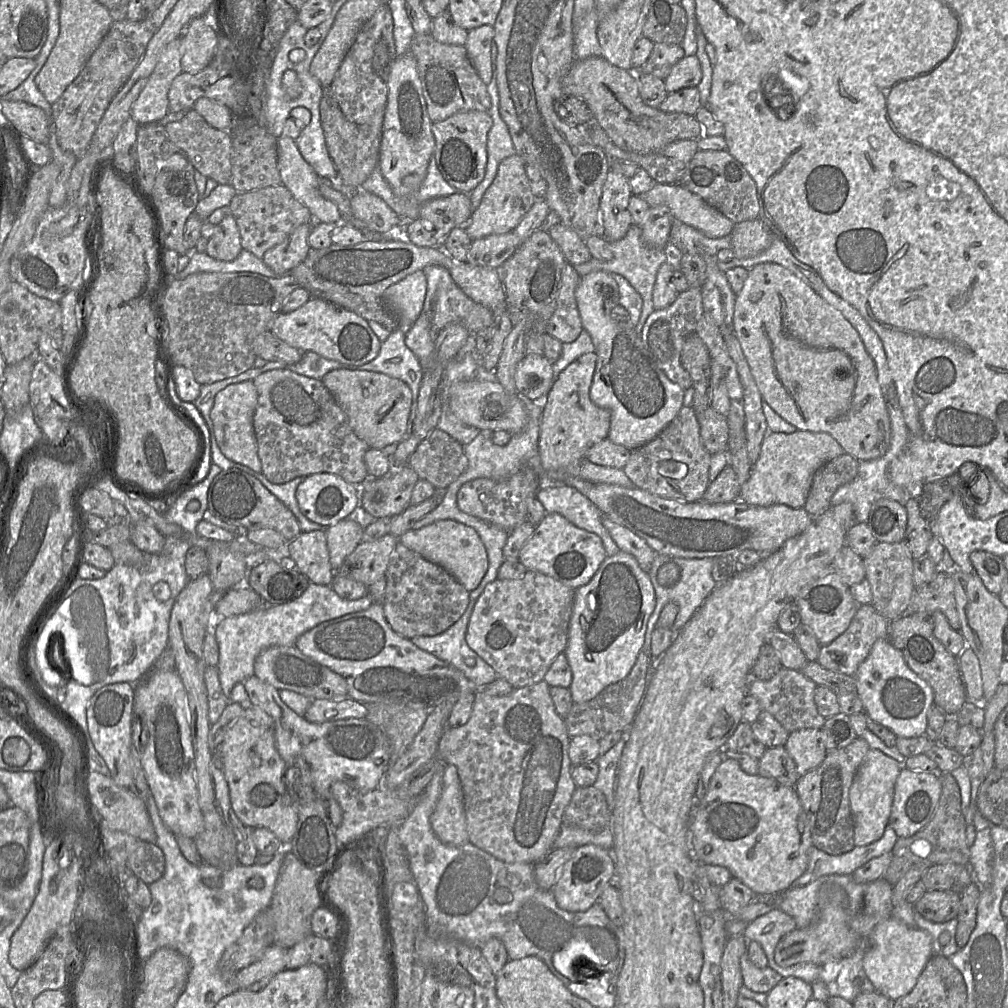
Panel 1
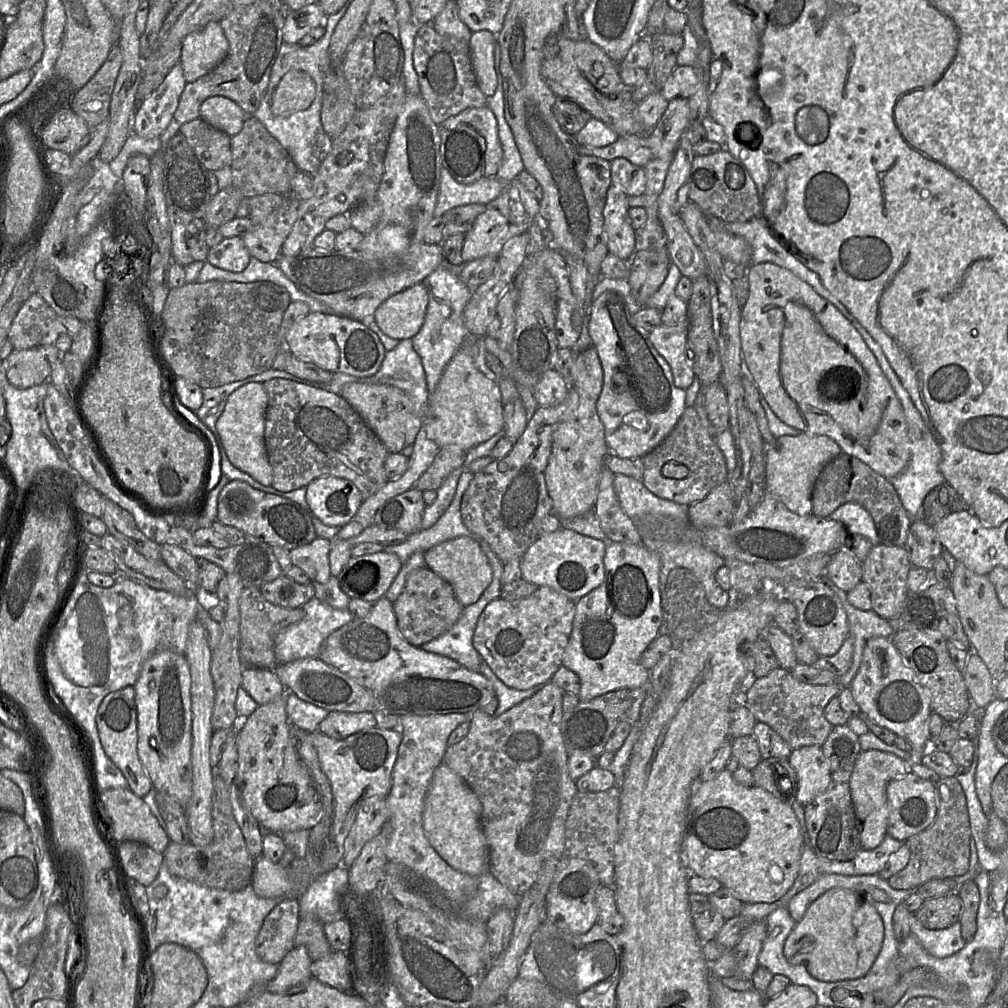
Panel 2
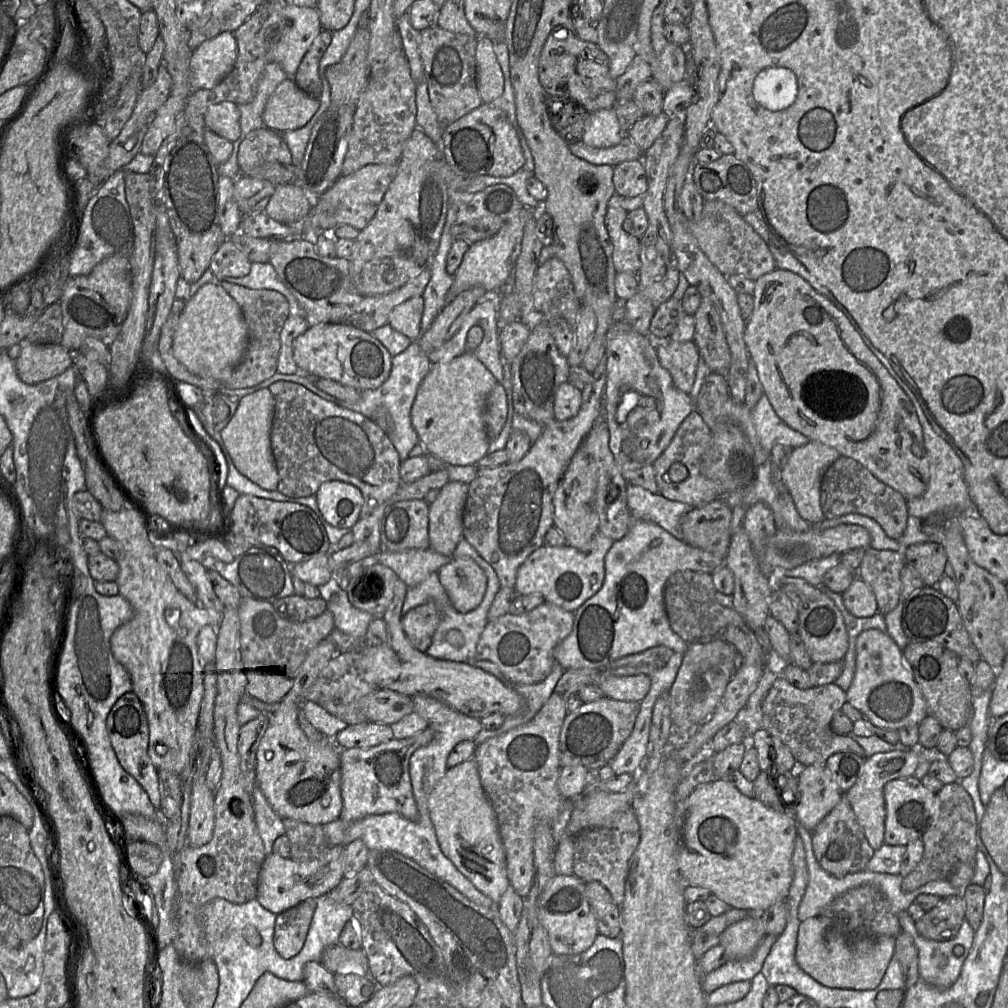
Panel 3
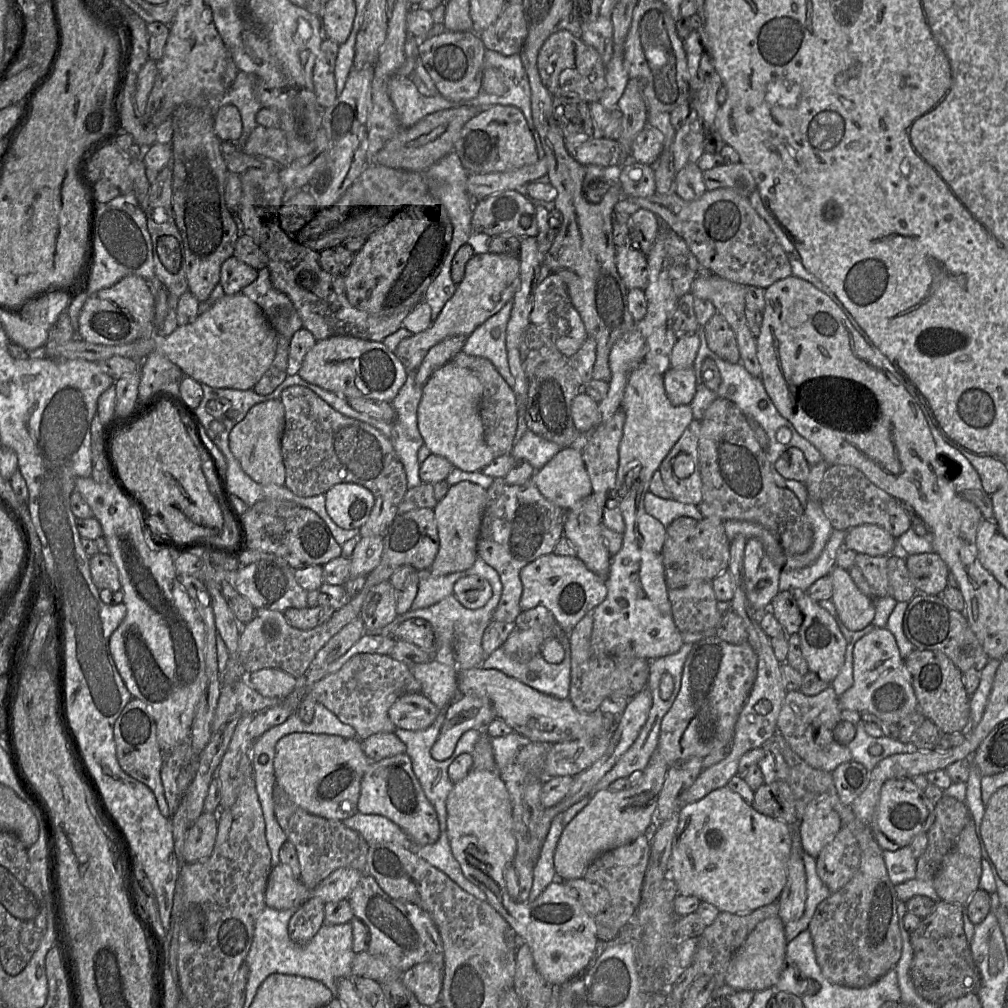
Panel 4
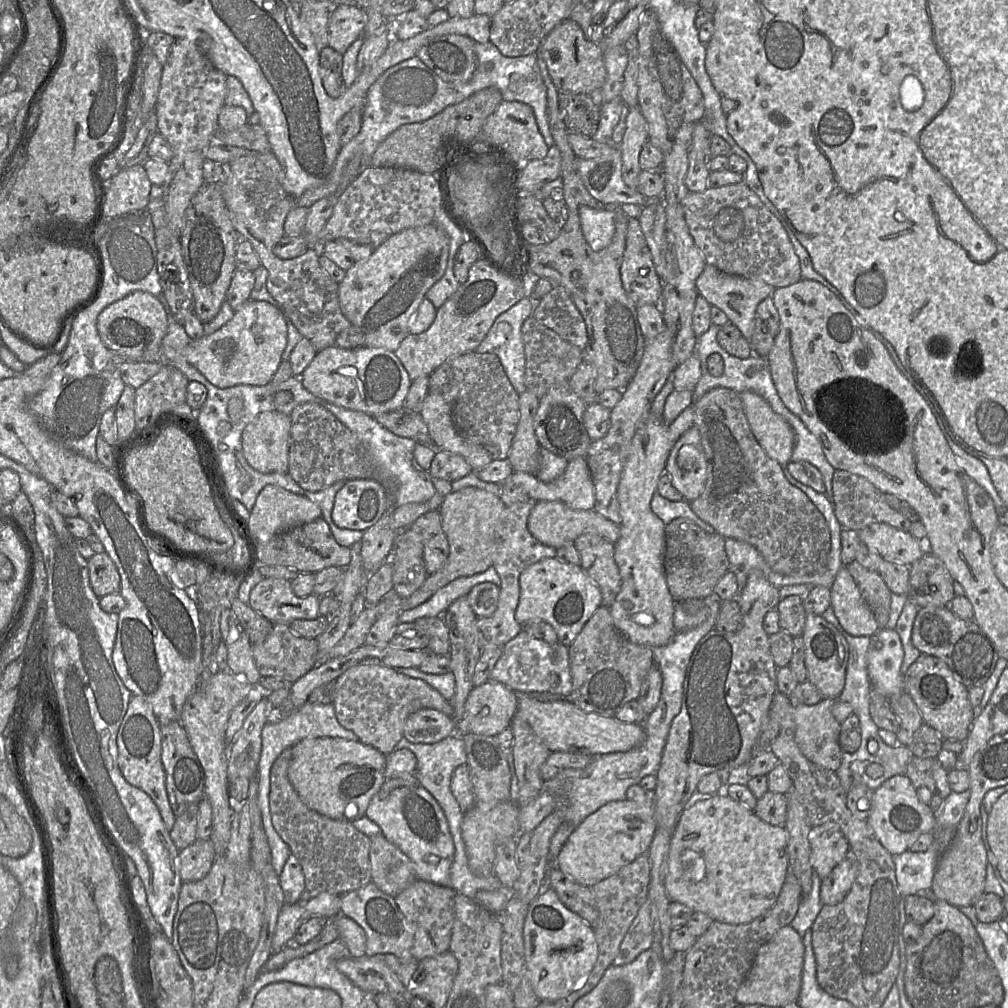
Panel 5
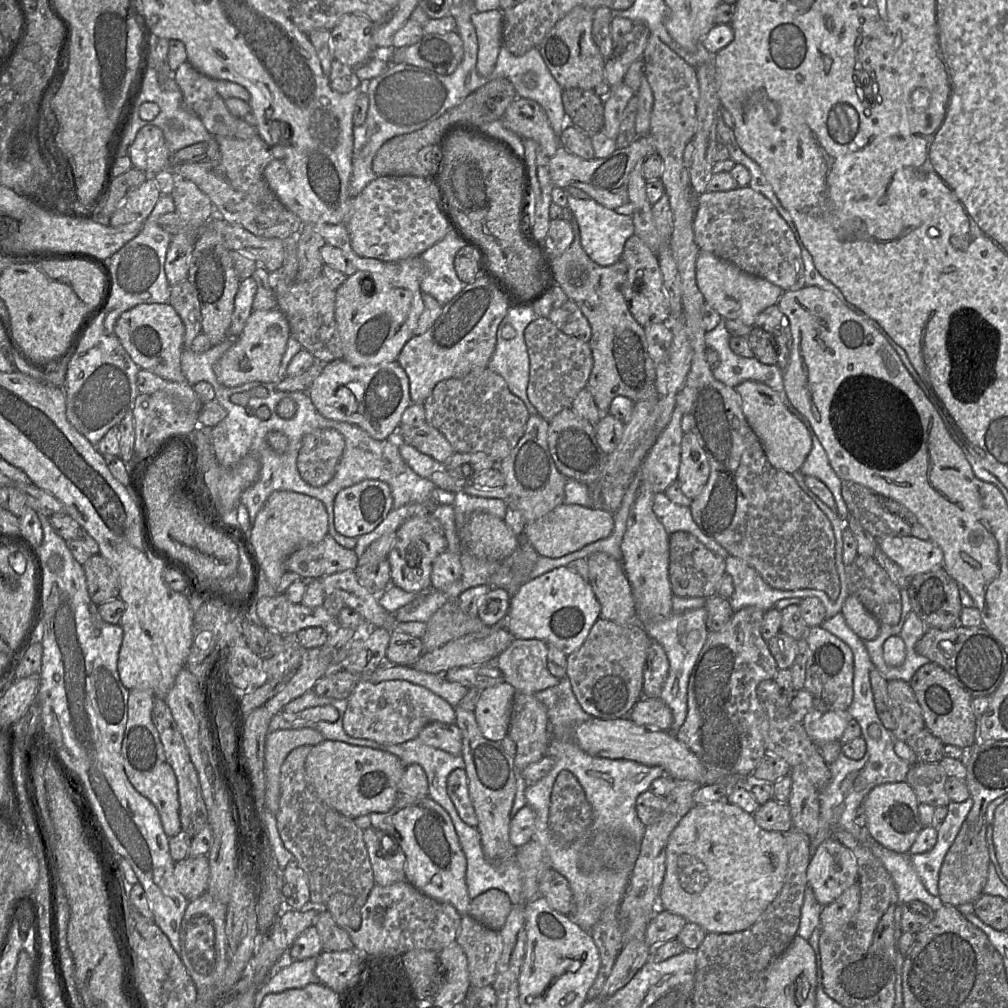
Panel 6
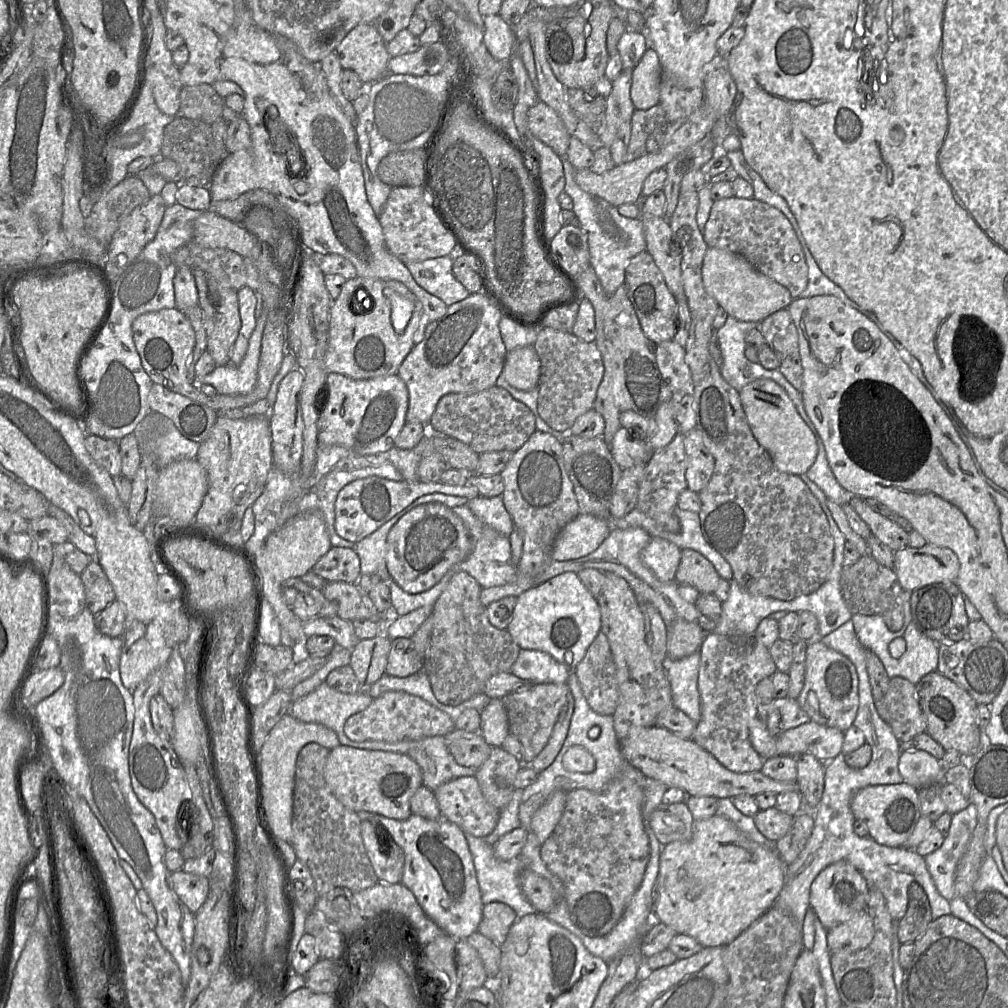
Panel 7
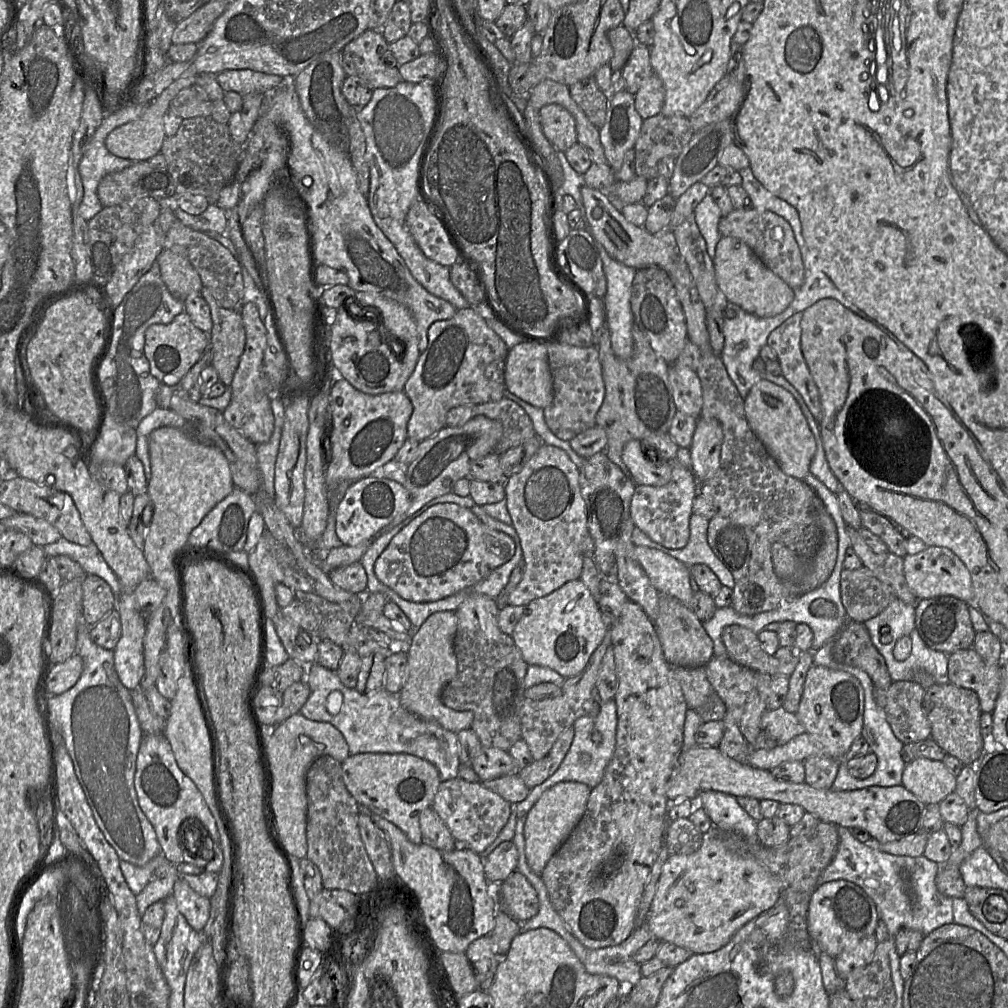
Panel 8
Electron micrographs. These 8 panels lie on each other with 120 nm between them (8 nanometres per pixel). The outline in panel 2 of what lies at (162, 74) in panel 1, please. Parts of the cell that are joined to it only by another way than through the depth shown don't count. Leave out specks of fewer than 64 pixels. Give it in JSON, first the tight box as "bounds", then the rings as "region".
{"bounds":[133,62,186,138],"region":[[[178,62],[163,82],[138,104],[133,132],[142,138],[160,137],[173,118],[186,83],[181,63]]]}

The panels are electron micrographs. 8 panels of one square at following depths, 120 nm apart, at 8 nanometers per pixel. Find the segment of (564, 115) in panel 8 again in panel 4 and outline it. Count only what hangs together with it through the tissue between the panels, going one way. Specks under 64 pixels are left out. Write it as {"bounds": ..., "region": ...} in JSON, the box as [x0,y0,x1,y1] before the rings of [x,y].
{"bounds":[453,105,538,174],"region":[[[494,105],[470,119],[461,129],[453,152],[471,174],[507,172],[538,162],[536,141],[522,111],[512,105]]]}

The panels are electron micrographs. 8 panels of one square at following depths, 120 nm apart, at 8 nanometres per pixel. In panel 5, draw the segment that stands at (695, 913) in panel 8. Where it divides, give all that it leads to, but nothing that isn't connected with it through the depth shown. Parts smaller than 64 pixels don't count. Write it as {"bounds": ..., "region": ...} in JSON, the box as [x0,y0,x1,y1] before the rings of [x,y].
{"bounds":[664,792,788,925],"region":[[[720,792],[711,796],[698,796],[680,815],[672,835],[668,853],[667,874],[664,881],[667,895],[671,901],[684,904],[693,912],[705,913],[712,918],[713,921],[732,925],[750,923],[773,907],[780,895],[788,870],[787,846],[788,833],[785,826],[774,826],[764,822],[755,815],[753,810],[733,800],[725,792]]]}

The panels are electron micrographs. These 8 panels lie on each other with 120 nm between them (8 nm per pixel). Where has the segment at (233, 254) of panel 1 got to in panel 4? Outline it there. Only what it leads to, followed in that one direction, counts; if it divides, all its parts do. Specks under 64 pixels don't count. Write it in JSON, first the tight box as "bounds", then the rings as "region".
{"bounds":[219,255,257,295],"region":[[[233,255],[221,265],[219,284],[222,286],[225,295],[239,294],[244,287],[256,280],[257,271]]]}

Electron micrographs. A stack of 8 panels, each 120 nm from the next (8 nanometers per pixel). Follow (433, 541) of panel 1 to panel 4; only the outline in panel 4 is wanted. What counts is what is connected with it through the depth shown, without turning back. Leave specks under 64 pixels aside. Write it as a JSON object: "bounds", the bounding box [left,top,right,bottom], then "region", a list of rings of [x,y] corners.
{"bounds":[454,576,492,610],"region":[[[465,576],[456,581],[454,595],[463,607],[475,610],[487,604],[492,596],[492,588],[490,583],[480,576]]]}

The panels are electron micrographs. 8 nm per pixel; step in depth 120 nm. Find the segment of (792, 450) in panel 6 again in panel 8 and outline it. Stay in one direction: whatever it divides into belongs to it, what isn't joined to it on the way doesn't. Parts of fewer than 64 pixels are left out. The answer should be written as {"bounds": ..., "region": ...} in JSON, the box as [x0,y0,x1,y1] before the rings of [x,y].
{"bounds":[744,379,816,479],"region":[[[761,379],[744,399],[746,419],[780,469],[789,476],[804,479],[816,453],[816,440],[793,395],[786,389]]]}

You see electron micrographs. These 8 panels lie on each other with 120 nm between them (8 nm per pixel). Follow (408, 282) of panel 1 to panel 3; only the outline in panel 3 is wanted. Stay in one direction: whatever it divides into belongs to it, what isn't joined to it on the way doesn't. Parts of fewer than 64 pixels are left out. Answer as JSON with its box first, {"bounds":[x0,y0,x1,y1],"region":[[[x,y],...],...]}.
{"bounds":[388,296,423,340],"region":[[[423,296],[412,297],[391,310],[388,325],[411,340],[417,340],[421,335],[423,310]]]}

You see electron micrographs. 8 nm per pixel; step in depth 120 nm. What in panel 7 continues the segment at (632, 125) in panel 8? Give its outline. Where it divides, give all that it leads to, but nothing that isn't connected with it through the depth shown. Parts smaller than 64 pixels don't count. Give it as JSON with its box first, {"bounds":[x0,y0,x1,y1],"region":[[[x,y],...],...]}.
{"bounds":[599,69,636,148],"region":[[[623,69],[620,75],[612,81],[612,91],[606,97],[605,130],[599,136],[602,146],[610,148],[619,127],[626,121],[631,121],[636,110],[631,100],[632,70]]]}

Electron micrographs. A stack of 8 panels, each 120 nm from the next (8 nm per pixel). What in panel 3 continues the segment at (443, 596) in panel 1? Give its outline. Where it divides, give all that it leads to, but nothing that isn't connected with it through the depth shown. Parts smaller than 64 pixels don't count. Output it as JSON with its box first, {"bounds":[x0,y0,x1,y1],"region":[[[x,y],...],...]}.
{"bounds":[402,602,441,652],"region":[[[433,602],[411,608],[402,617],[403,630],[410,643],[425,652],[432,643],[441,615]]]}

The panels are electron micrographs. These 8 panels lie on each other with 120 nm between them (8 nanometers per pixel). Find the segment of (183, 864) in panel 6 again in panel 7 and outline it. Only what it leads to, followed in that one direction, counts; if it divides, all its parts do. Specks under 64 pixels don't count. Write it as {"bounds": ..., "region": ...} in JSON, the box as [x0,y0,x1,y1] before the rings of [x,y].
{"bounds":[171,870,209,913],"region":[[[184,870],[174,871],[171,875],[175,892],[189,910],[196,913],[207,899],[209,893],[208,878]]]}

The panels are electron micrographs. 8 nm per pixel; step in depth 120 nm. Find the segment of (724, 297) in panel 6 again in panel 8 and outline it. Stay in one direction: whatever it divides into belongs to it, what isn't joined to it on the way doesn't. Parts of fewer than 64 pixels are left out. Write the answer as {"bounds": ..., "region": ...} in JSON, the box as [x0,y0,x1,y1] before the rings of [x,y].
{"bounds":[713,237,794,318],"region":[[[721,237],[716,246],[713,266],[718,288],[729,303],[761,318],[783,312],[794,299],[794,290],[767,268],[753,250],[737,238]]]}

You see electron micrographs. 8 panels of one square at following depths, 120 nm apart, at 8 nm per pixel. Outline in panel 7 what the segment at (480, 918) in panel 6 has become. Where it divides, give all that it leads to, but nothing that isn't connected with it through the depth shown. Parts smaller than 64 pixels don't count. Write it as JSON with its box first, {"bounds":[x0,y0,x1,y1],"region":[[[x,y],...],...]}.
{"bounds":[478,901,517,948],"region":[[[497,901],[490,902],[483,906],[478,931],[501,948],[516,920],[517,915],[510,906]]]}

